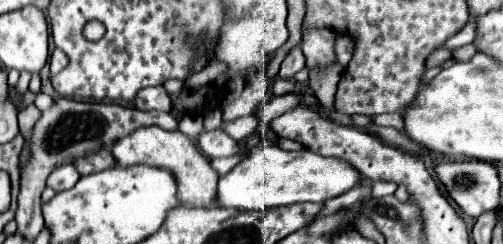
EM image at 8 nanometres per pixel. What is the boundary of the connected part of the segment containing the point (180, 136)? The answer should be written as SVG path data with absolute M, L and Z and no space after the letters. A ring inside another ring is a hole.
M140 127L132 131L130 135L114 141L110 151L118 165L144 163L144 165L156 165L156 167L170 169L176 175L176 181L180 185L180 201L184 205L210 207L212 201L216 199L216 181L218 181L216 171L210 167L208 159L200 153L196 143L180 131L164 131L160 127Z

